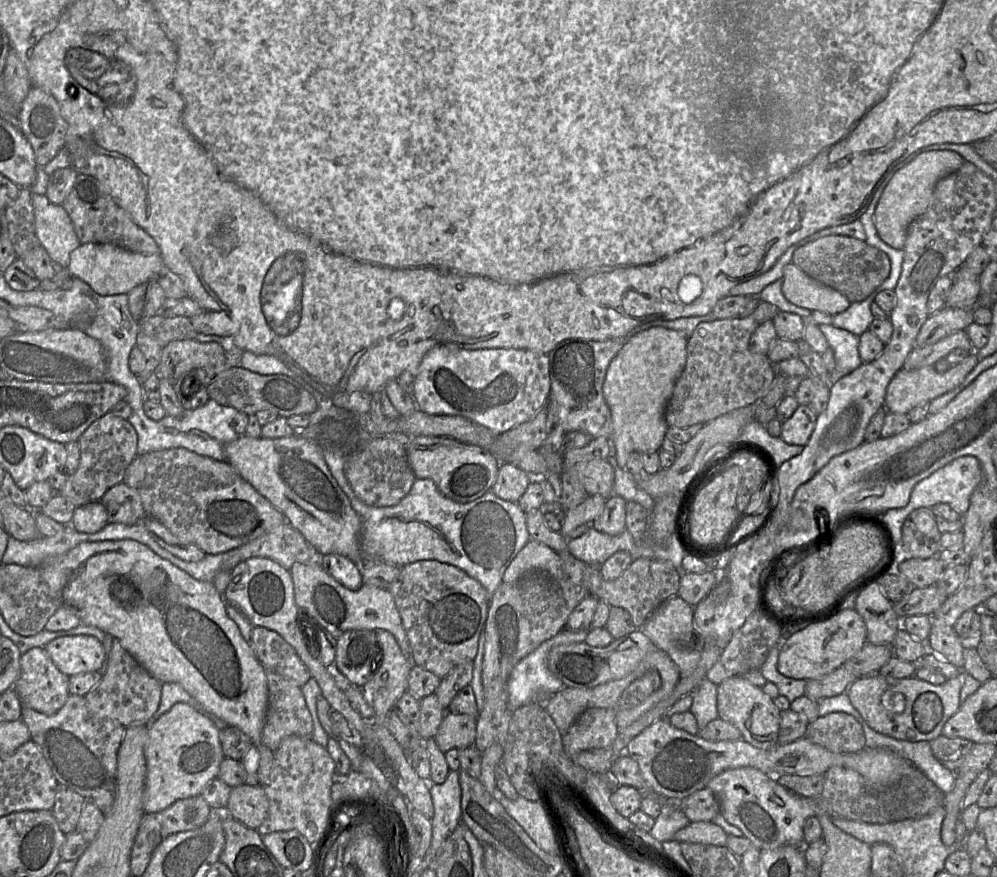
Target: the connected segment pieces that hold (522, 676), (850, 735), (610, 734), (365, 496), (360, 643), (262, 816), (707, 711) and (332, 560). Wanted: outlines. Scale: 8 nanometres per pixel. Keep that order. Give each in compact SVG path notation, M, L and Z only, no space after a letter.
M563 629L544 641L513 668L507 682L508 704L512 711L533 702L540 692L554 695L566 688L548 669L548 654L556 646L584 642L587 634L588 629Z
M844 712L819 716L808 723L804 738L834 753L855 753L866 748L862 726Z
M587 708L562 734L567 755L571 758L584 750L610 748L618 735L615 718L612 709Z
M372 437L366 441L348 458L344 473L357 498L374 507L397 505L410 492L416 480L407 459L406 446L392 437Z
M347 630L337 639L334 667L352 684L362 687L374 675L377 651L375 630Z
M244 783L231 788L225 814L248 828L257 829L266 820L268 810L264 787Z
M704 677L697 688L690 693L693 702L690 712L695 716L699 729L718 718L717 685Z
M339 554L323 555L321 566L325 572L350 590L358 590L363 584L361 565L348 557Z

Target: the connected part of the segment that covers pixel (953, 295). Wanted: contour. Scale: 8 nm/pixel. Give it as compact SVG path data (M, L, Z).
M960 266L952 275L951 287L945 299L945 306L971 309L977 303L979 291L979 276Z

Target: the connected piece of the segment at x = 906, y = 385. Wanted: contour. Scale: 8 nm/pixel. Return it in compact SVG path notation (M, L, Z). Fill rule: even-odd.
M971 353L961 363L951 366L943 373L937 372L933 366L925 366L913 370L899 370L886 389L884 400L886 412L907 414L915 407L929 404L935 398L958 387L978 363L979 360L975 353Z

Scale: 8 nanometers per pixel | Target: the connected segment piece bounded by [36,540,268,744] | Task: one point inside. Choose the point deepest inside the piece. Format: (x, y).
(176, 627)

